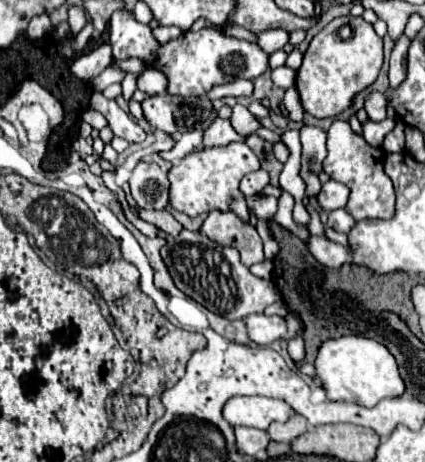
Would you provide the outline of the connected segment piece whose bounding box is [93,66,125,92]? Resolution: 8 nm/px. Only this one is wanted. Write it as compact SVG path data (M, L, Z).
M109 66L107 70L103 70L103 72L93 80L93 88L95 88L97 92L103 92L109 84L121 82L123 76L125 76L123 70L119 70L119 68L115 68L115 66Z

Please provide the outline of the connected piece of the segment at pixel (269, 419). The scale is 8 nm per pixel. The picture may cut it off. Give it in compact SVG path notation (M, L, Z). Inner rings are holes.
M235 396L225 408L223 416L231 426L253 426L267 430L273 422L287 422L295 410L277 398L265 396Z

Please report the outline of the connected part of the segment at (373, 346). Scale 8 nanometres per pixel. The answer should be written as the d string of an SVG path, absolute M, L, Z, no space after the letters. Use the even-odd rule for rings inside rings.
M343 336L327 340L315 360L317 378L321 378L329 400L355 402L363 408L373 408L383 398L397 398L405 392L405 382L393 354L379 342L365 336Z

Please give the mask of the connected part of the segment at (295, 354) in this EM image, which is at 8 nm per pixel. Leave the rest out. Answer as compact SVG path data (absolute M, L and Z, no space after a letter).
M301 336L295 338L295 340L289 340L289 354L291 354L291 358L297 360L297 362L305 358L305 344L303 344Z

